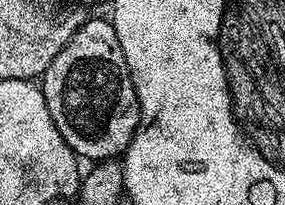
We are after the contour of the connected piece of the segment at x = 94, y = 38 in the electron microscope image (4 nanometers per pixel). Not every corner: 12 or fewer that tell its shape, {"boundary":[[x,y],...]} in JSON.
{"boundary":[[107,17],[73,29],[42,76],[81,159],[119,159],[140,127]]}

